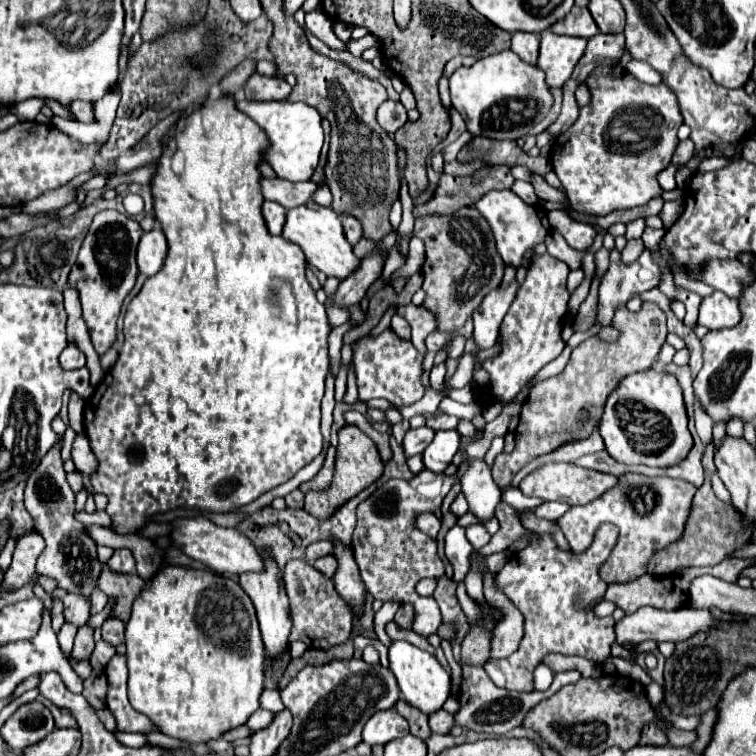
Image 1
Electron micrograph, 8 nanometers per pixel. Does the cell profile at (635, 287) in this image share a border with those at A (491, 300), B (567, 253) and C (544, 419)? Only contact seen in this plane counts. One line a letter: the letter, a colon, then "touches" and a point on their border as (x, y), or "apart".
A: apart
B: apart
C: touches (614, 312)

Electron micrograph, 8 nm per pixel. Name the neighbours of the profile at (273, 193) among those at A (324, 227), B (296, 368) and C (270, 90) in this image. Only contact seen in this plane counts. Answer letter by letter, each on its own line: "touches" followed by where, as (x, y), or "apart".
A: touches (299, 205)
B: touches (260, 189)
C: apart

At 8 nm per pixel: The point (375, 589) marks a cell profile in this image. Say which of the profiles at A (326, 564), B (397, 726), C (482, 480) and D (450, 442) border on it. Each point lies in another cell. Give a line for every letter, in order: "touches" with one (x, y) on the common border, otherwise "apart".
A: apart
B: apart
C: touches (464, 471)
D: touches (433, 471)

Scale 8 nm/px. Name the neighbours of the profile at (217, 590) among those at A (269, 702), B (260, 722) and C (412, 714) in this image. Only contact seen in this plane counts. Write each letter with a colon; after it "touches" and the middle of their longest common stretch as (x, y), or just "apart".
A: touches (260, 696)
B: touches (251, 716)
C: apart

